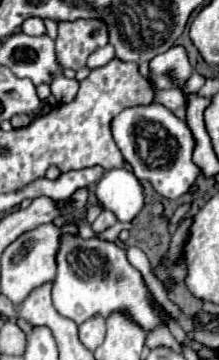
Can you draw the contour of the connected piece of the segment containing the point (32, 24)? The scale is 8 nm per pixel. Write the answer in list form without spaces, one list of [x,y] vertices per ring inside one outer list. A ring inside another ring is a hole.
[[[26,19],[22,23],[22,31],[26,35],[46,35],[46,27],[44,27],[42,19]]]

